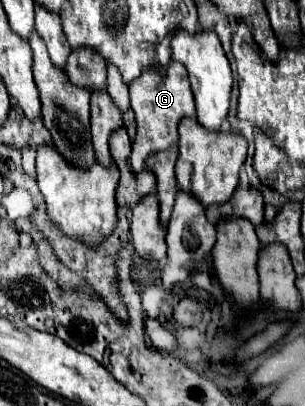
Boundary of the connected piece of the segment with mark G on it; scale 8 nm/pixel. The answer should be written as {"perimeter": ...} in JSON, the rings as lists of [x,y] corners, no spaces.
{"perimeter":[[[177,61],[169,63],[167,77],[161,77],[157,69],[145,69],[133,85],[129,85],[131,93],[131,107],[135,111],[135,121],[137,121],[137,137],[133,143],[133,153],[131,153],[131,167],[135,173],[141,173],[145,167],[145,159],[157,151],[169,149],[177,145],[179,139],[179,123],[189,117],[197,117],[193,93],[189,89],[189,79],[185,77],[185,67],[177,65]]]}

